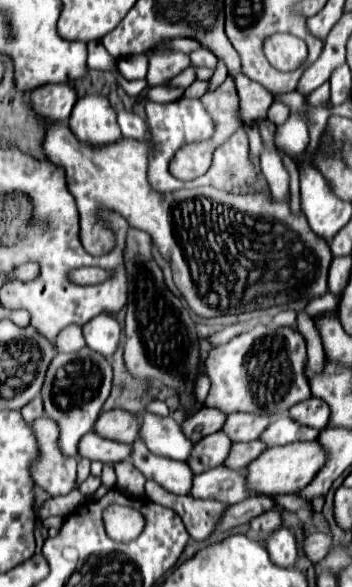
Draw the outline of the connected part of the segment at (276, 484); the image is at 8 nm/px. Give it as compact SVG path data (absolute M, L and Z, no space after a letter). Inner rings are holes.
M319 440L273 446L261 452L261 456L257 456L257 460L253 460L245 468L245 480L249 480L249 488L253 488L253 492L257 494L293 494L295 490L301 490L315 478L325 460L327 454L321 448Z

